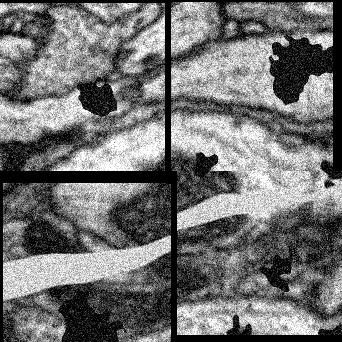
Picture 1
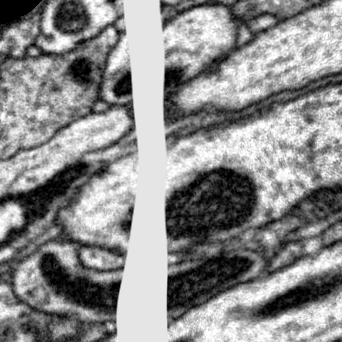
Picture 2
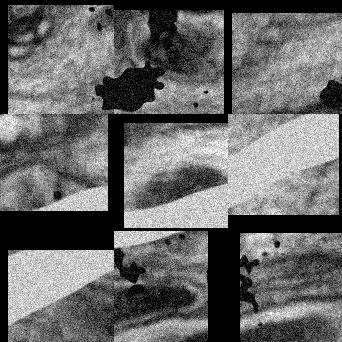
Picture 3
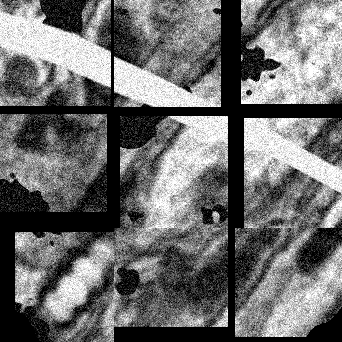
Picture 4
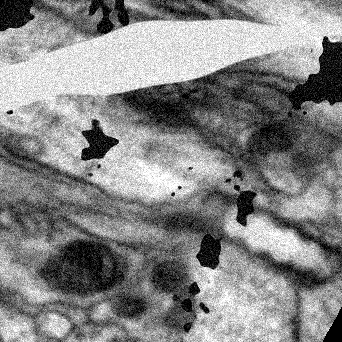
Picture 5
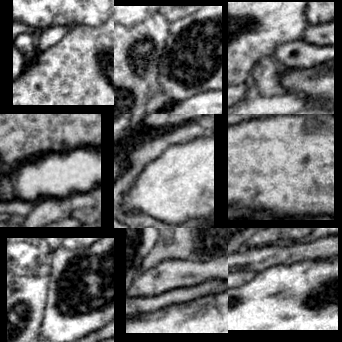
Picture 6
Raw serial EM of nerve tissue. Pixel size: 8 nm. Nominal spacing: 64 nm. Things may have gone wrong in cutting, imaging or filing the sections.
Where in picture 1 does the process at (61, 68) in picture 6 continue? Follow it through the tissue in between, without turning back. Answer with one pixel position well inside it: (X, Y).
(78, 49)

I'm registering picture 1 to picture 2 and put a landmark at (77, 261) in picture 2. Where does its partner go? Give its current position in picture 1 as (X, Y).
(71, 236)

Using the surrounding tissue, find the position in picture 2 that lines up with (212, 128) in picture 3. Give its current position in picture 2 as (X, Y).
(213, 130)

